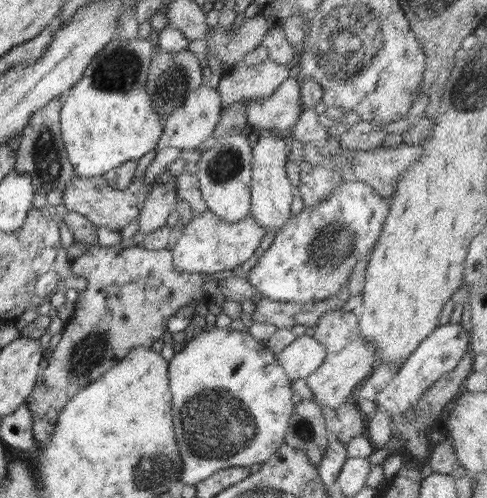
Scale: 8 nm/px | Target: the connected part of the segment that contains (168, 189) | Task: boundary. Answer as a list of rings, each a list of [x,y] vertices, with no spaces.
[[[161,173],[150,185],[144,206],[139,214],[139,230],[143,234],[154,232],[166,225],[175,208],[175,180],[171,174]]]

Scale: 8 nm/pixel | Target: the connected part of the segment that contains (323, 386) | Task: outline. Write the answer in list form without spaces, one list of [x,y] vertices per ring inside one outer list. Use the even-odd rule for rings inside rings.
[[[342,309],[325,312],[317,322],[313,337],[326,347],[324,362],[305,379],[312,392],[312,400],[322,407],[335,409],[346,403],[352,390],[356,390],[376,367],[375,348],[359,333],[359,320],[352,312]]]

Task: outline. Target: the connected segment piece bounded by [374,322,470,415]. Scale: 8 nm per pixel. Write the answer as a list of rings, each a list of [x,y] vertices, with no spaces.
[[[460,323],[438,325],[420,344],[416,350],[400,366],[394,378],[376,395],[376,404],[383,406],[390,414],[399,415],[409,411],[419,400],[424,390],[432,388],[442,376],[458,366],[459,360],[469,351],[469,331]]]

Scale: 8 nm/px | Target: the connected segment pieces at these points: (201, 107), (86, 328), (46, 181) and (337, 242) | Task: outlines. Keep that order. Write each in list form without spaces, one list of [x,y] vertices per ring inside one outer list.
[[[202,85],[194,92],[188,93],[184,102],[178,105],[173,113],[163,124],[163,133],[160,137],[157,149],[174,147],[182,152],[182,155],[193,156],[206,144],[213,140],[214,127],[218,124],[224,107],[221,105],[220,94],[209,85]]]
[[[96,244],[88,248],[88,251],[82,256],[78,257],[72,263],[72,270],[76,276],[80,278],[86,278],[87,287],[86,292],[78,294],[78,299],[75,302],[74,311],[68,321],[65,322],[65,327],[63,328],[62,338],[58,342],[55,350],[51,350],[50,356],[47,359],[48,366],[46,369],[41,369],[40,374],[37,376],[34,388],[32,392],[25,398],[25,404],[31,410],[31,417],[33,420],[33,438],[36,440],[39,446],[48,446],[50,444],[50,439],[52,434],[55,431],[55,426],[58,420],[58,417],[63,412],[63,405],[65,405],[81,388],[88,386],[91,382],[94,383],[97,378],[100,378],[109,368],[112,368],[114,365],[117,365],[129,350],[136,348],[137,346],[143,346],[146,348],[151,347],[152,343],[156,340],[160,340],[165,330],[167,330],[167,320],[171,317],[171,314],[174,314],[176,310],[182,307],[194,308],[206,300],[208,295],[202,291],[202,284],[208,282],[212,277],[208,274],[202,273],[185,273],[179,271],[173,265],[173,254],[172,251],[167,249],[162,250],[148,250],[146,248],[140,248],[135,246],[134,248],[122,248],[121,245],[113,245],[110,247]]]
[[[54,98],[46,106],[31,114],[20,135],[20,148],[15,152],[15,171],[30,175],[36,193],[48,194],[56,188],[62,189],[75,175],[74,167],[68,159],[61,135],[61,106],[63,99]]]
[[[344,180],[322,202],[306,205],[299,215],[292,215],[288,222],[274,235],[269,248],[259,257],[256,265],[246,275],[247,281],[262,295],[280,302],[322,302],[338,294],[347,284],[350,273],[360,259],[369,261],[375,242],[380,236],[383,222],[388,216],[390,197],[382,197],[359,180]]]

